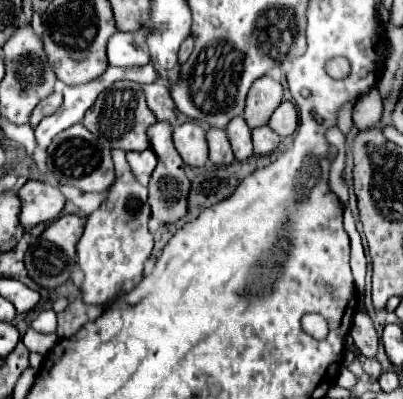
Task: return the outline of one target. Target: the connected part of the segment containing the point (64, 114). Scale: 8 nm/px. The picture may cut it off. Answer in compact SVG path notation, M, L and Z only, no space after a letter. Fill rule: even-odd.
M148 63L148 65L144 65L144 67L134 67L134 69L108 67L100 77L96 77L94 81L90 81L90 83L86 83L86 85L66 85L66 87L64 87L64 103L62 103L62 107L58 109L58 113L46 117L46 119L42 121L42 125L36 127L36 141L38 141L38 145L40 145L42 149L46 149L46 147L50 145L50 141L54 139L54 135L58 135L60 131L64 131L64 129L68 129L68 127L80 123L80 121L84 119L84 113L94 105L98 93L102 93L106 87L110 87L110 85L112 85L114 81L118 81L118 79L138 81L138 83L144 85L144 83L154 83L158 77L156 77L156 71L154 71L152 63Z

